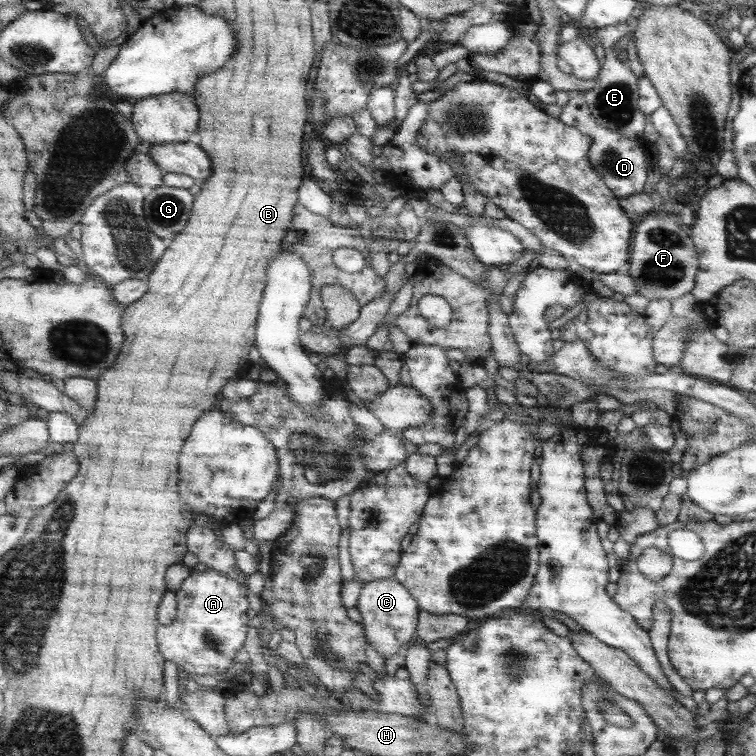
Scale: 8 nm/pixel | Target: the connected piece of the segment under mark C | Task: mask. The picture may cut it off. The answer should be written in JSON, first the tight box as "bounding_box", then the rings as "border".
{"bounding_box":[354,578,418,658],"border":[[[393,578],[363,583],[354,607],[358,610],[367,645],[381,654],[381,658],[393,656],[399,646],[405,646],[413,638],[418,606],[407,589]]]}

